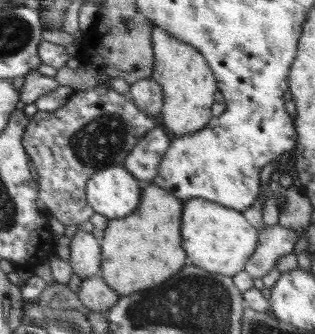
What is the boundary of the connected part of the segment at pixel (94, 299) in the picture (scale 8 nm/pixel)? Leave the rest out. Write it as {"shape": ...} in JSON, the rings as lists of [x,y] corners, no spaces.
{"shape":[[[93,275],[82,280],[82,284],[77,291],[77,297],[85,307],[101,313],[111,310],[120,299],[120,295],[108,286],[101,275]]]}

